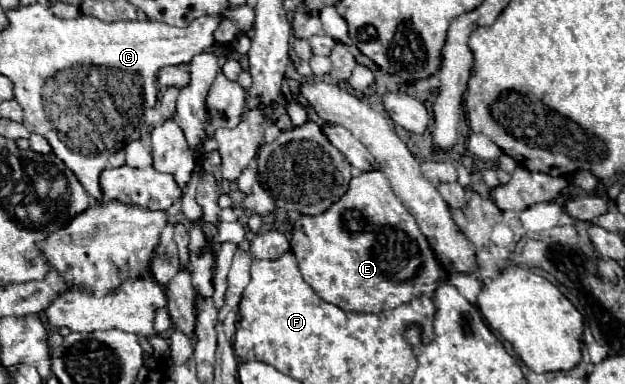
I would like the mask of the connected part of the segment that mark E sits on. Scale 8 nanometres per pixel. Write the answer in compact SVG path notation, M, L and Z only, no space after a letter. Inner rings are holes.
M380 169L362 171L358 177L352 177L346 195L328 211L314 217L302 215L292 229L290 251L298 257L302 275L308 279L308 285L320 299L354 313L380 313L384 309L394 309L402 303L408 303L420 295L434 295L434 289L440 279L440 263L436 261L434 249L420 233L416 219L392 193L388 179ZM346 209L360 209L362 227L360 231L356 231L356 235L344 227L342 211Z

